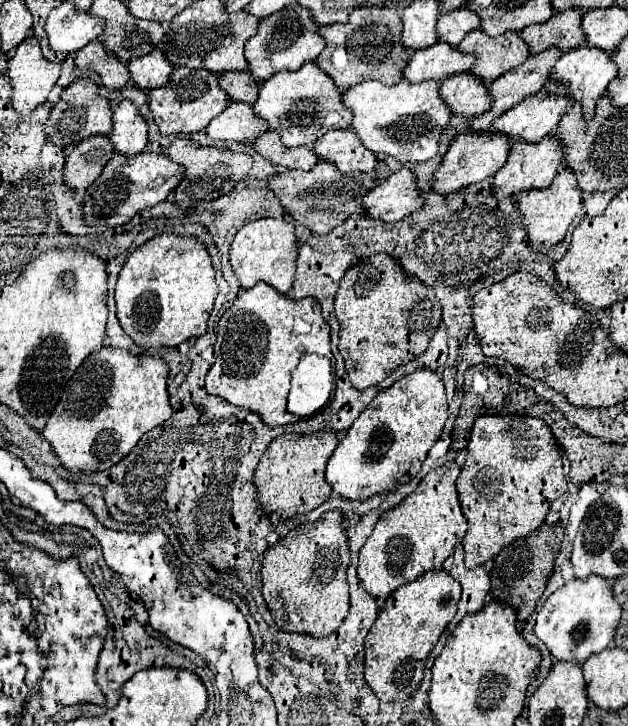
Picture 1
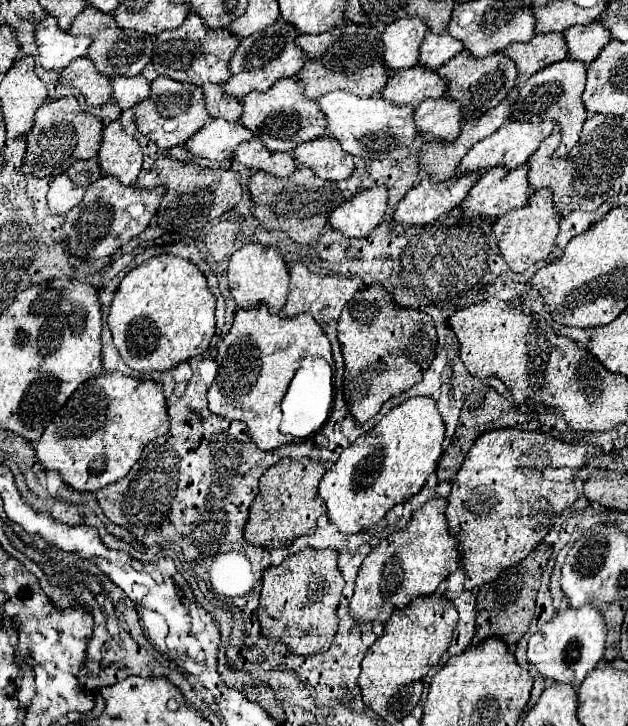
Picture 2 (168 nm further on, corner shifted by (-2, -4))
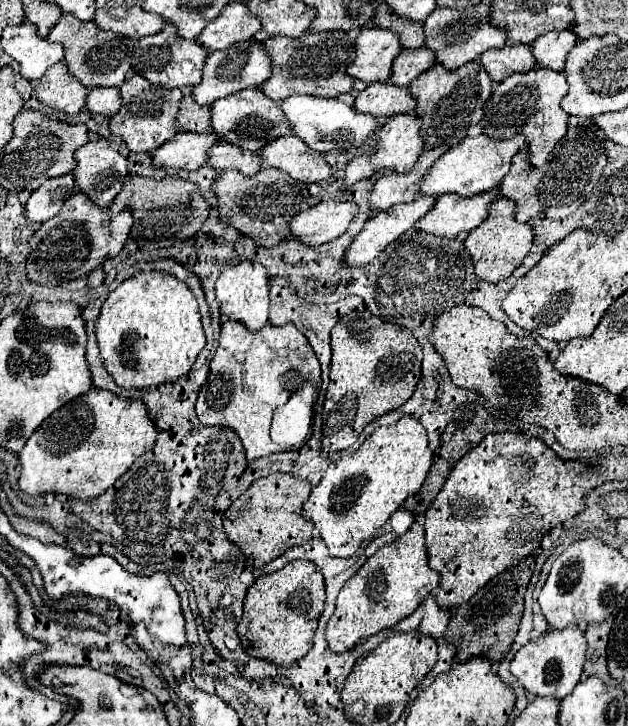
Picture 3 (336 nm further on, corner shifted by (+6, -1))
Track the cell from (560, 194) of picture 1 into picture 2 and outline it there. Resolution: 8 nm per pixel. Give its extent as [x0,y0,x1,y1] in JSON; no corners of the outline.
[492,188,560,274]

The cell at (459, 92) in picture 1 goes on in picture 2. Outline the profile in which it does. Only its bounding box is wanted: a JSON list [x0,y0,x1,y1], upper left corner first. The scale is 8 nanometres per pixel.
[414,98,462,144]

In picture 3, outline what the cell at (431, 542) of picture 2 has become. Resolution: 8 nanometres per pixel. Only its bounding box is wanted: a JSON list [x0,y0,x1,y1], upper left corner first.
[326,521,440,653]

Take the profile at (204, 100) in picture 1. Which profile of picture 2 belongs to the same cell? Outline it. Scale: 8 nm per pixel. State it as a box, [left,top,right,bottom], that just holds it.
[136,76,208,148]

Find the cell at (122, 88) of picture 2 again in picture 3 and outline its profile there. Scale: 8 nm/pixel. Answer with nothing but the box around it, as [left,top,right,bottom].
[86,87,120,117]

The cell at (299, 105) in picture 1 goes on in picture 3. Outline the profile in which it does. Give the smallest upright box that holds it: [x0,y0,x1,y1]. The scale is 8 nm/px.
[212,87,290,151]

